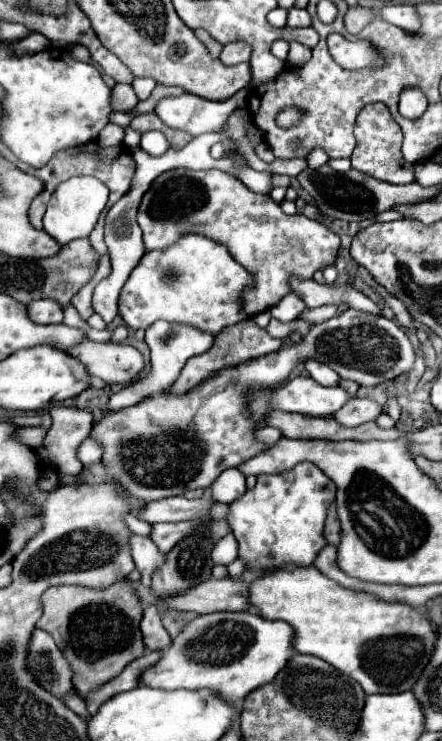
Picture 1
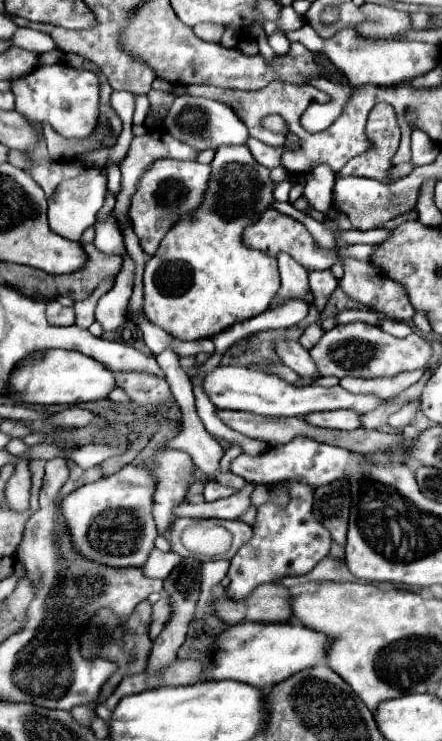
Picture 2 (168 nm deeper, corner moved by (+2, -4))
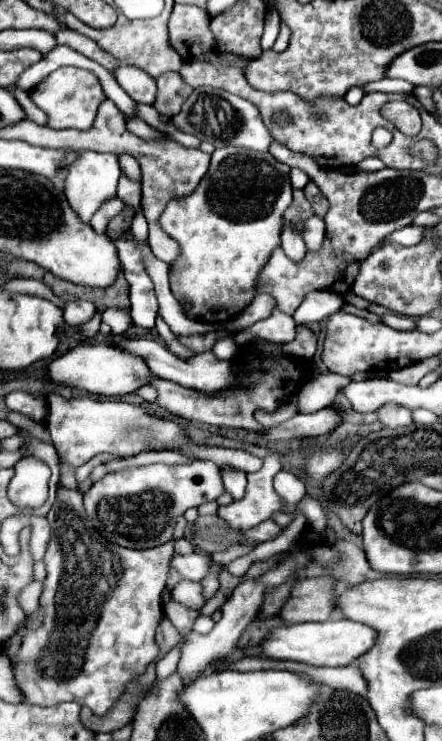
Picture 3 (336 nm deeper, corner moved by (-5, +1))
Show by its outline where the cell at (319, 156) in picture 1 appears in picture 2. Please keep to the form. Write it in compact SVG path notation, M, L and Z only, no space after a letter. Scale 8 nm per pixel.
M318 165L306 175L304 197L316 211L328 213L328 207L332 203L332 189L334 189L334 171L328 165Z

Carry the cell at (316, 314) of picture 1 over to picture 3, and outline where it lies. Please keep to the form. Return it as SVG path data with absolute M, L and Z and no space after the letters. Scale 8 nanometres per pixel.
M389 312L383 316L383 322L391 328L397 328L397 330L415 330L417 324L415 324L415 318L409 318L409 316L401 316L401 314L395 314L395 312Z

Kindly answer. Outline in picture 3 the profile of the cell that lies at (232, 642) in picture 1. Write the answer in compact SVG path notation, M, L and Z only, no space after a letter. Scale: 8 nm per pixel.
M327 620L309 624L289 624L277 628L263 642L263 654L277 660L297 660L309 666L349 666L367 654L377 640L377 632L353 620Z

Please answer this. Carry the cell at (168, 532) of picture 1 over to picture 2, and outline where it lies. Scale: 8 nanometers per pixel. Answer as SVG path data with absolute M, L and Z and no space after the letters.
M177 518L170 525L168 535L166 535L170 543L170 551L182 555L183 558L196 558L200 562L216 560L214 558L230 560L250 537L252 537L250 525L240 520L193 518Z

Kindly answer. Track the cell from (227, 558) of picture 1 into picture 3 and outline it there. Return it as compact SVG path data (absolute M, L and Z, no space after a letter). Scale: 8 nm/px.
M199 616L197 620L195 620L195 624L193 624L193 632L197 632L197 634L209 634L211 632L211 628L213 628L213 618L211 616Z

